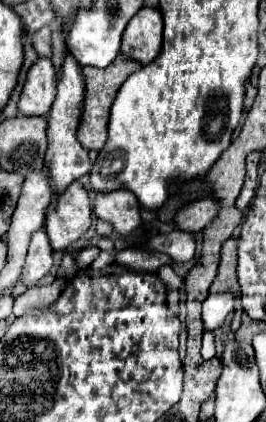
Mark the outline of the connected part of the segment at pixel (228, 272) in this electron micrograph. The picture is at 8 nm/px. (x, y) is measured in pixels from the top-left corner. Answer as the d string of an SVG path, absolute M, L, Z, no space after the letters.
M229 238L223 244L223 250L221 250L219 274L217 274L217 278L215 278L213 286L211 286L211 294L231 292L231 294L239 296L241 294L241 288L239 288L239 282L237 282L235 270L237 270L237 240Z

